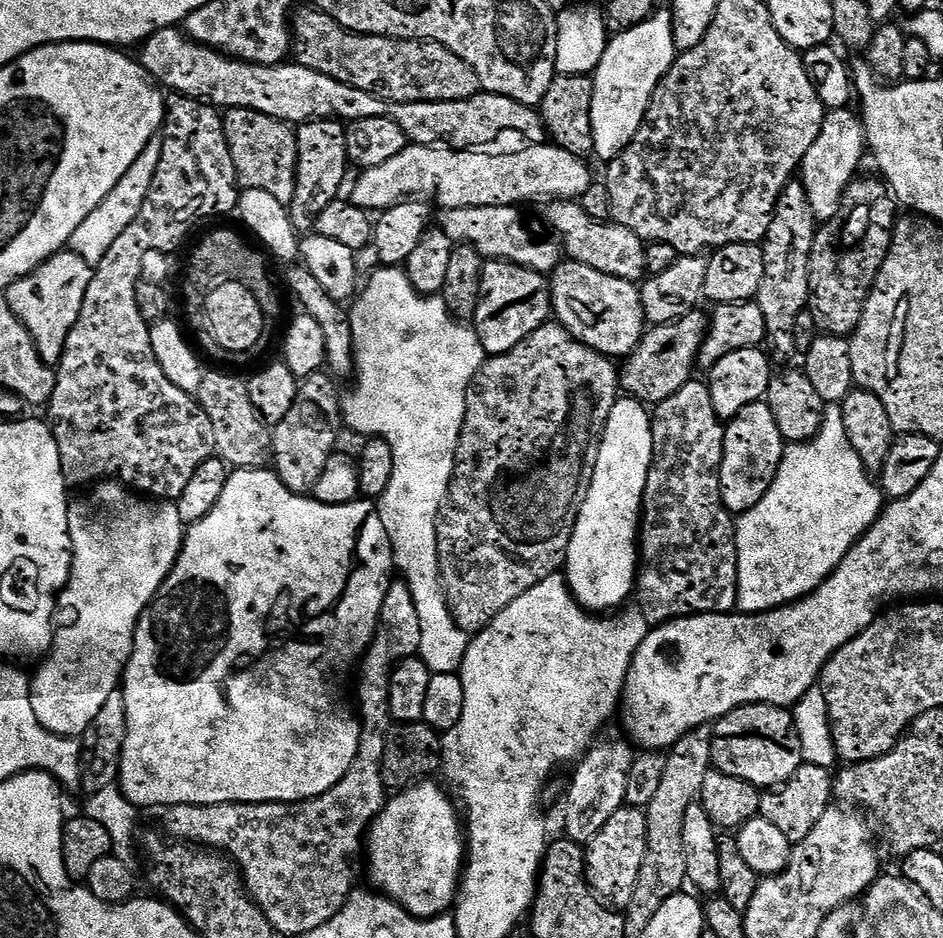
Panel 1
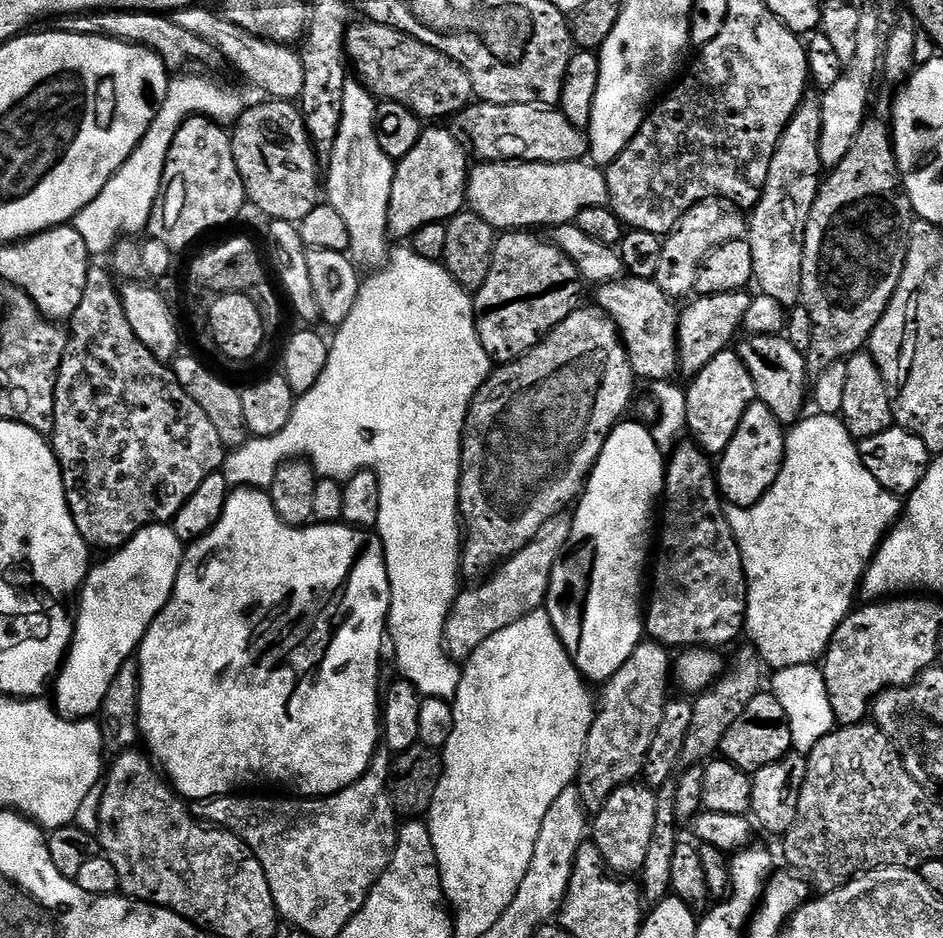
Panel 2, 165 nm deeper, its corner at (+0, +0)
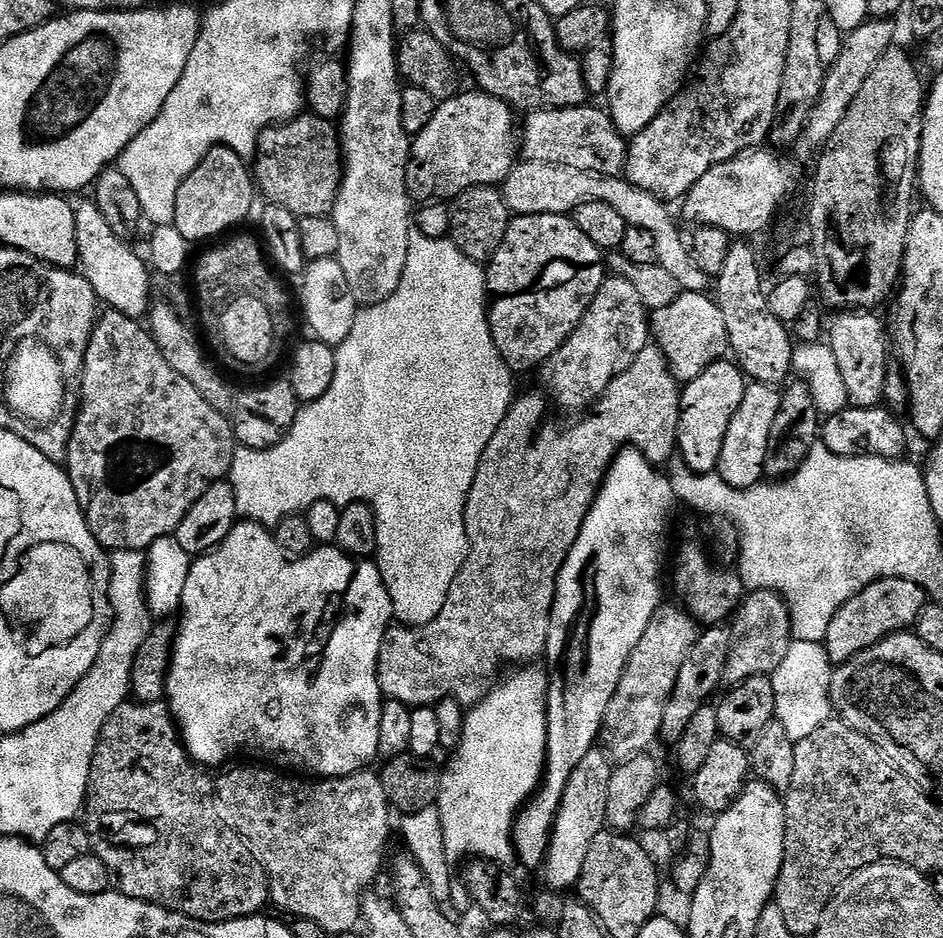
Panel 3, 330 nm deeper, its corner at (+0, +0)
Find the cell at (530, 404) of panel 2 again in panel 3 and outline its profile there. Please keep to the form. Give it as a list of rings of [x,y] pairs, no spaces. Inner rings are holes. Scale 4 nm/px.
[[[612,274],[605,279],[594,302],[590,302],[580,325],[573,330],[568,341],[542,365],[538,376],[544,379],[543,387],[553,397],[556,395],[570,411],[583,413],[595,405],[610,382],[621,376],[649,344],[649,309],[645,308],[634,286],[630,286],[623,276]]]

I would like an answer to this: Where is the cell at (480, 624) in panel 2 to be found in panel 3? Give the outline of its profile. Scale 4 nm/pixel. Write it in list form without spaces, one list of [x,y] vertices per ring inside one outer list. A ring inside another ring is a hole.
[[[649,346],[642,350],[642,354],[638,354],[636,361],[621,376],[614,378],[614,382],[610,382],[610,386],[606,389],[604,395],[596,401],[594,411],[588,414],[593,414],[593,416],[585,415],[580,418],[585,418],[585,420],[578,421],[573,428],[568,428],[565,432],[544,432],[536,440],[536,431],[539,430],[540,423],[543,422],[544,415],[548,412],[549,397],[543,391],[540,391],[541,393],[528,392],[525,396],[517,395],[513,399],[512,409],[506,414],[502,426],[498,426],[494,438],[490,438],[490,442],[482,454],[482,462],[478,462],[478,474],[474,474],[474,486],[470,486],[470,494],[466,498],[464,521],[466,522],[466,534],[468,535],[468,557],[462,566],[462,570],[458,570],[458,578],[454,578],[454,586],[450,586],[446,606],[442,606],[438,618],[434,618],[434,622],[424,624],[421,628],[396,626],[384,636],[382,650],[378,658],[378,682],[380,683],[381,693],[387,699],[396,700],[399,704],[407,704],[413,710],[435,706],[441,700],[456,700],[462,706],[475,706],[483,700],[487,692],[492,691],[501,675],[500,667],[503,664],[528,666],[539,661],[536,659],[539,656],[541,659],[547,653],[550,618],[552,617],[552,607],[556,597],[556,583],[560,577],[562,566],[578,538],[580,528],[586,522],[592,503],[595,502],[601,486],[604,485],[604,477],[608,475],[608,467],[612,465],[616,455],[626,448],[637,448],[649,462],[657,466],[667,465],[677,455],[676,435],[678,434],[678,422],[680,421],[681,391],[682,385],[679,380],[674,378],[674,374],[668,365],[668,359],[662,354],[662,350],[655,346]]]

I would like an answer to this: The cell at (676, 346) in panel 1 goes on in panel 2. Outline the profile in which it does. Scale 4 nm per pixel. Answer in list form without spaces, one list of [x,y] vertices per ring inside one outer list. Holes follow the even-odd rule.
[[[748,290],[738,292],[723,292],[709,296],[697,295],[679,313],[680,326],[676,335],[676,347],[679,350],[681,375],[691,378],[700,373],[706,365],[714,360],[723,351],[733,347],[737,339],[736,331],[744,328],[746,310],[750,310],[753,293]]]

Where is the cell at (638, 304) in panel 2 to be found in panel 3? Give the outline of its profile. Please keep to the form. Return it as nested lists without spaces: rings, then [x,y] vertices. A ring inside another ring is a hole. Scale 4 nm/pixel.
[[[681,292],[678,299],[670,306],[662,310],[652,312],[650,316],[650,336],[655,347],[662,350],[662,354],[668,359],[670,370],[674,378],[681,385],[689,384],[698,374],[705,372],[720,360],[729,355],[728,335],[726,334],[726,321],[722,318],[722,310],[717,306],[711,295],[703,292]]]

